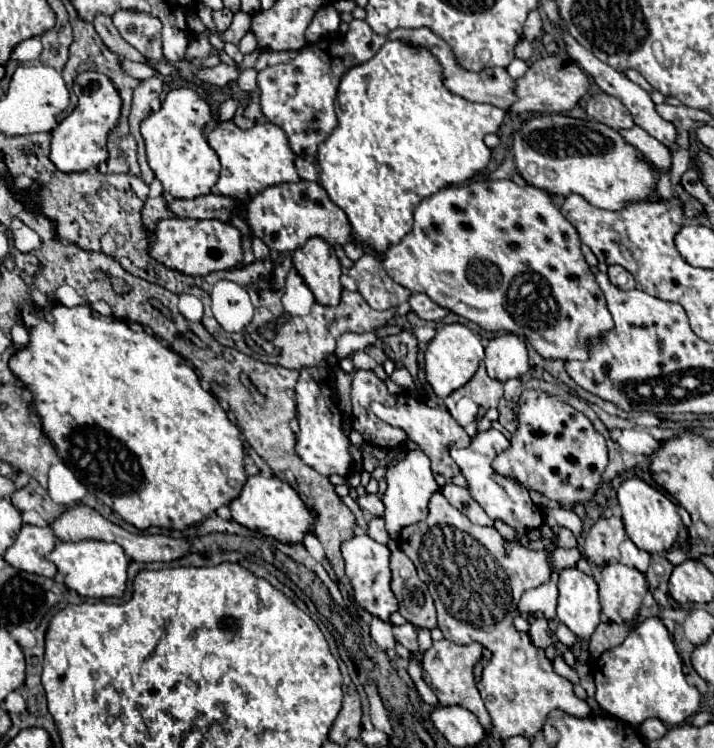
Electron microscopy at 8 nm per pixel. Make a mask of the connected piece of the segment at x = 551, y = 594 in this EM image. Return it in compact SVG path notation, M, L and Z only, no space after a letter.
M553 572L551 582L533 590L527 590L517 606L519 612L543 612L547 620L555 618L557 606L557 572Z

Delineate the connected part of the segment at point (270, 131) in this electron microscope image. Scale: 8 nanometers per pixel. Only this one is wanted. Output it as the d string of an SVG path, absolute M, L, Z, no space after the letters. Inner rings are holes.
M227 120L227 122L217 124L217 128L207 134L207 142L221 160L221 174L219 174L217 184L211 188L211 194L227 196L227 198L233 198L239 202L237 214L233 214L231 220L227 220L227 224L235 226L241 232L241 238L251 238L247 220L239 214L239 212L243 212L243 204L269 186L301 180L295 170L295 164L293 164L295 154L289 148L287 136L279 126L269 124L269 122L255 124L249 130L241 130L235 126L233 120Z

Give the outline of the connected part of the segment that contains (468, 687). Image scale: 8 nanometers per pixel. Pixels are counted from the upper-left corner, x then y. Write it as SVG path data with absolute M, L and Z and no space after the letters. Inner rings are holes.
M449 640L433 642L433 648L427 650L423 656L423 674L425 674L427 684L435 690L439 704L443 704L443 706L451 706L451 704L465 706L467 710L471 710L479 718L483 728L487 732L491 732L491 718L489 718L489 712L482 703L480 692L477 692L477 686L473 680L473 670L471 670L473 664L477 660L481 660L481 650L483 650L483 646L477 642L467 644L467 646L459 646L459 644L453 644Z

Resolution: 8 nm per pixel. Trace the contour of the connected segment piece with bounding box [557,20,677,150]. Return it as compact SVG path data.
M559 20L557 22L557 26L561 26L563 28L563 40L565 40L565 44L567 44L567 48L569 48L569 56L575 60L575 62L579 62L581 64L581 68L585 70L585 72L589 72L591 76L593 76L593 80L595 80L595 84L603 90L603 92L607 92L607 94L611 94L611 96L615 96L615 98L619 98L625 106L627 106L627 110L631 112L631 116L633 116L633 122L637 124L637 126L641 126L647 134L651 134L653 138L657 138L659 142L663 142L669 150L675 150L677 148L677 132L675 132L675 126L671 124L671 122L667 122L667 120L663 120L657 112L655 112L655 104L651 102L651 96L641 88L641 86L637 86L635 82L631 82L625 74L621 74L621 72L617 72L617 70L613 70L611 66L607 66L607 64L603 64L601 60L597 60L591 52L587 52L577 40L573 40L573 36L565 30L565 26L563 26L563 22Z

